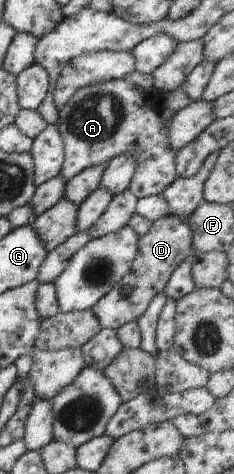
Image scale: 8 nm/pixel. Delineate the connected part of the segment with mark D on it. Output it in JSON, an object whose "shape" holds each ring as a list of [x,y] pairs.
{"shape":[[[169,212],[152,222],[149,231],[143,237],[138,237],[137,257],[131,271],[92,307],[103,328],[116,331],[122,325],[136,322],[145,313],[153,297],[164,291],[173,271],[189,255],[190,248],[194,246],[191,235],[187,219],[181,221],[173,213]]]}

